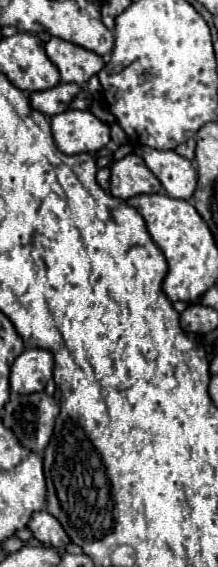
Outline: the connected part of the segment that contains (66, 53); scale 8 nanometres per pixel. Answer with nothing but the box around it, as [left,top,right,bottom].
[46,38,104,86]

